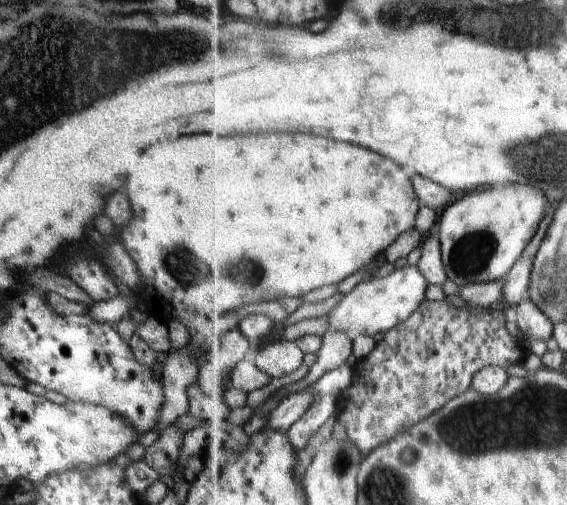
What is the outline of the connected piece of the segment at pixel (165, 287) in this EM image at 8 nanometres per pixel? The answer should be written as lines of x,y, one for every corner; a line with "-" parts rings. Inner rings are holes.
206,133
190,135
190,145
184,147
188,153
168,153
164,141
160,147
152,149
158,153
140,155
132,161
132,175
128,175
128,185
122,189
132,205
132,221
126,229
118,229
117,238
142,277
138,297
145,302
149,313
160,321
168,324
170,319
176,319
190,331
187,348
194,345
196,349
212,351
215,342
222,348
226,321
236,318
243,306
262,300
300,298
318,287
342,283
381,253
386,254
406,229
414,229
420,213
420,201
408,195
408,189
412,189
411,171
376,151
352,143
306,133
252,133
232,137
-
300,161
304,173
310,173
312,177
300,177
-
174,163
198,163
200,167
172,167
-
156,185
160,185
160,191
174,191
178,203
184,205
180,219
184,219
184,227
190,235
200,235
200,249
194,249
200,251
200,259
204,259
204,263
226,265
208,265
212,269
226,269
226,275
208,275
200,283
188,287
176,277
170,277
166,271
168,267
162,265
162,243
156,237

